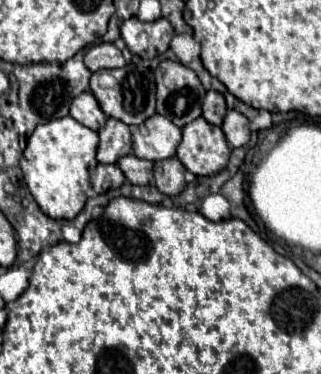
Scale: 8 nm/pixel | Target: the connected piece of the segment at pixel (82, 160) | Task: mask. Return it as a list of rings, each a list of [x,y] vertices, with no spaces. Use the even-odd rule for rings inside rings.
[[[69,115],[49,121],[45,125],[37,125],[33,135],[27,139],[27,147],[23,151],[21,161],[23,177],[37,205],[51,219],[71,221],[85,207],[88,199],[87,189],[91,187],[89,175],[97,167],[97,145],[97,133]]]

